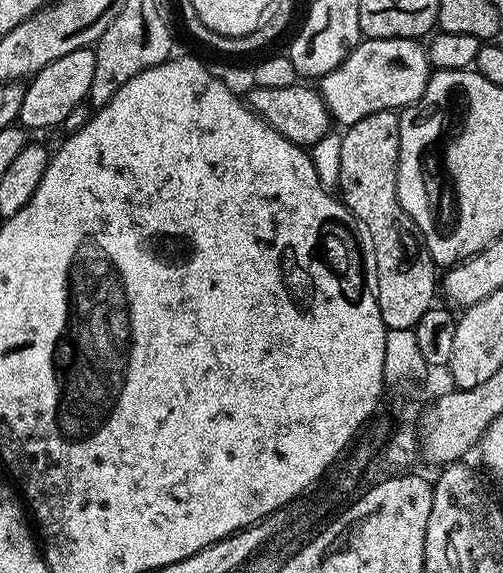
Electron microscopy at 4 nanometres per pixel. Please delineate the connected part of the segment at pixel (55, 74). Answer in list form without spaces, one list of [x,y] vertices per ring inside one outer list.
[[[79,48],[79,52],[71,52],[59,60],[47,64],[32,78],[28,79],[23,96],[23,108],[19,119],[20,125],[29,130],[49,130],[52,126],[60,127],[75,112],[80,102],[89,97],[91,80],[95,77],[96,49]]]

